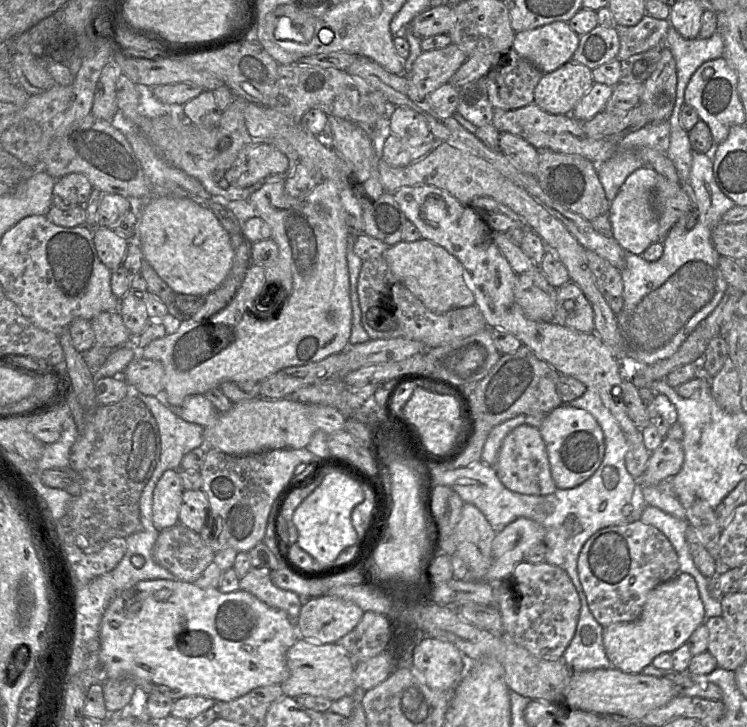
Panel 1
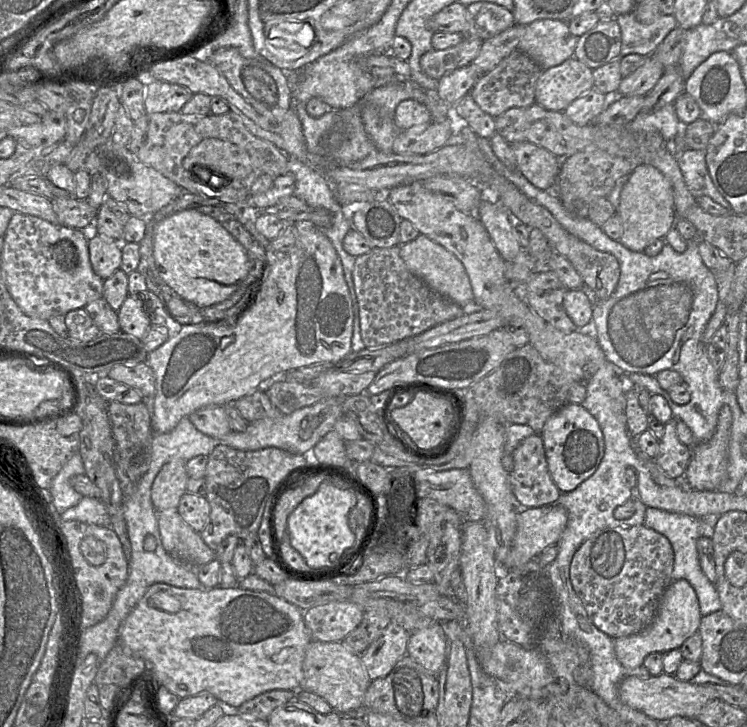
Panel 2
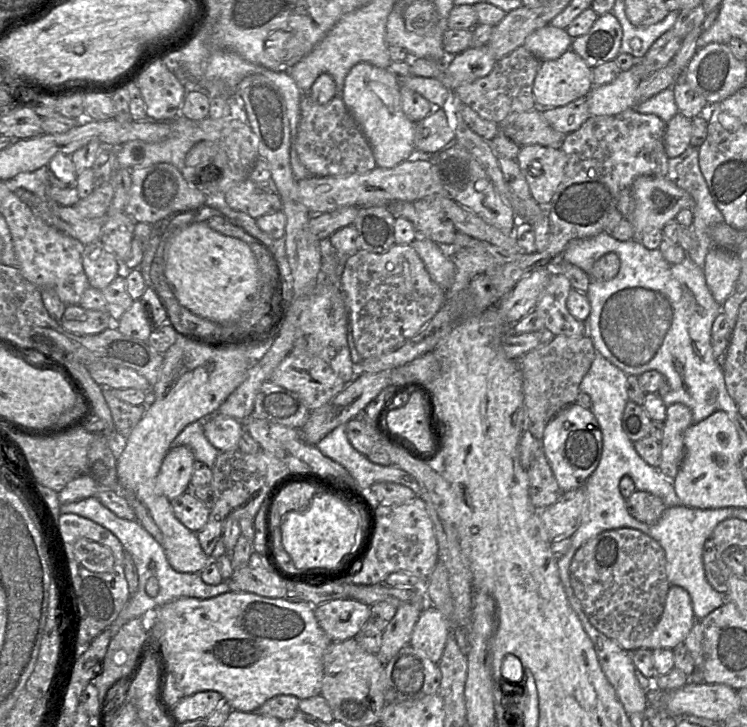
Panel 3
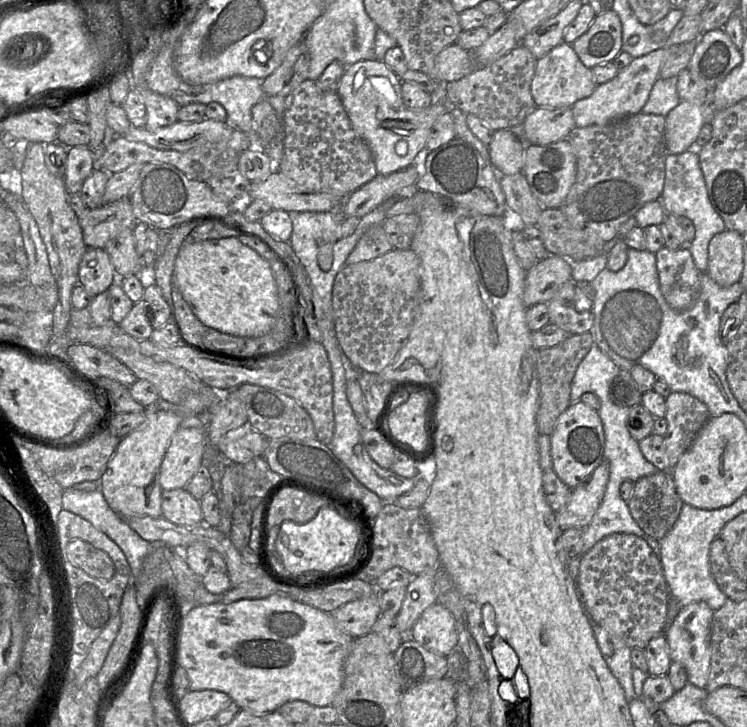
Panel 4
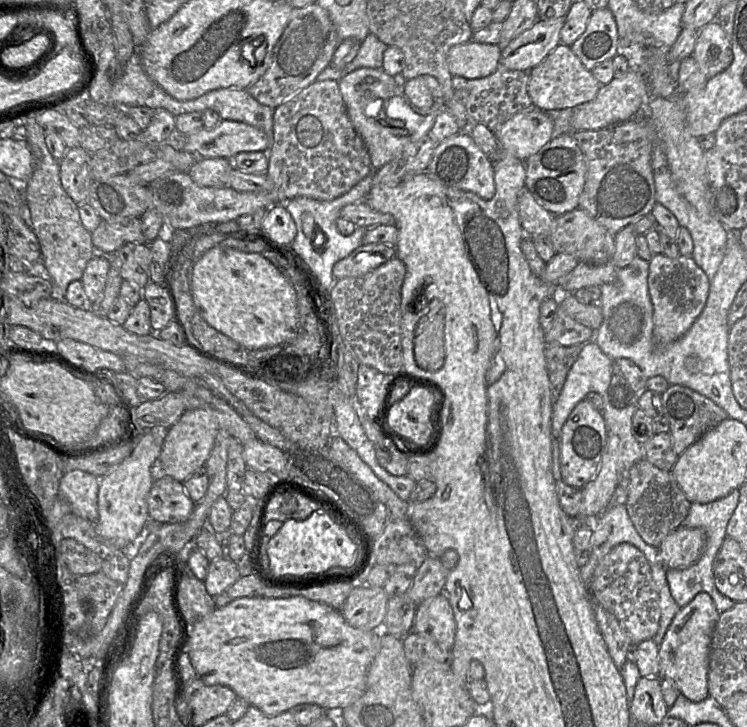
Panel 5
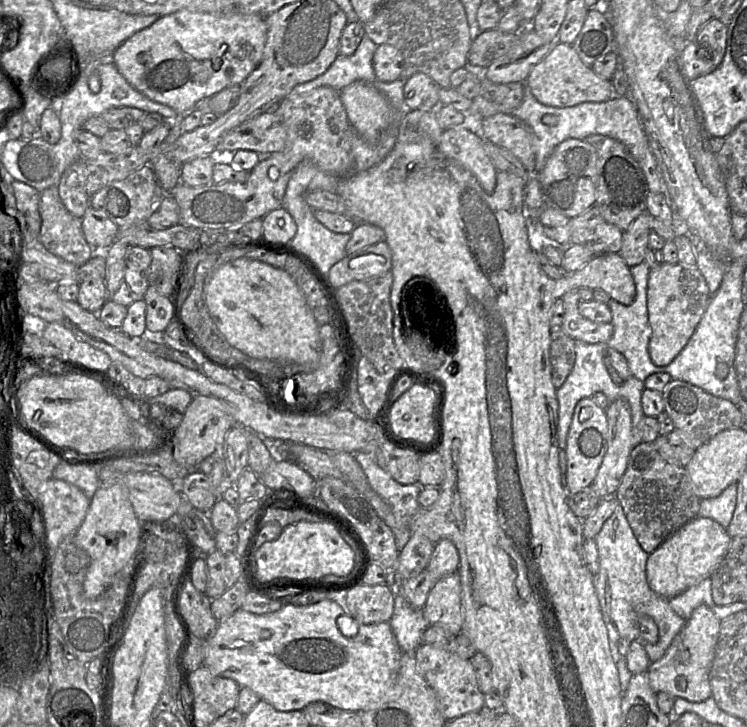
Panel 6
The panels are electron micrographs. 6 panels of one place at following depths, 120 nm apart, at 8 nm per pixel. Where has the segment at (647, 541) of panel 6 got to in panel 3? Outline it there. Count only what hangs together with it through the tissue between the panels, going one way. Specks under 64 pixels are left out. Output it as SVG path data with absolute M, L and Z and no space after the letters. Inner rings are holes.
M635 490L626 500L629 515L648 526L655 525L666 508L661 498L645 491Z

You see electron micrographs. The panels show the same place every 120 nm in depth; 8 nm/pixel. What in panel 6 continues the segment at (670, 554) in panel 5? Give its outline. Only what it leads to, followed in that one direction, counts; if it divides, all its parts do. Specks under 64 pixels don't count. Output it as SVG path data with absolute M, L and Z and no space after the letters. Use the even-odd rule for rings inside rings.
M695 517L670 535L646 563L646 580L652 591L671 599L712 576L725 557L731 537L727 529L711 518Z

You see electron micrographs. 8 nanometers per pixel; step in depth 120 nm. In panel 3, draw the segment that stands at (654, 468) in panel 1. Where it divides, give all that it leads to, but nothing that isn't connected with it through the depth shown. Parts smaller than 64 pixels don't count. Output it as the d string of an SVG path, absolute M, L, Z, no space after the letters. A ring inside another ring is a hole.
M682 403L667 406L658 467L667 479L673 480L680 468L685 455L684 433L692 424L692 411L689 407Z

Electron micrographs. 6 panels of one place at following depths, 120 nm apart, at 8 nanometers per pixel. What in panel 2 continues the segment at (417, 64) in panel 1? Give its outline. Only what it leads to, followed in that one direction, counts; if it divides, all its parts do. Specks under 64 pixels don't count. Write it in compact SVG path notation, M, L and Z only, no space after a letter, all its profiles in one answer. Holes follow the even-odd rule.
M464 38L459 44L445 50L430 50L420 59L421 70L428 77L440 80L443 76L472 63L483 40Z

